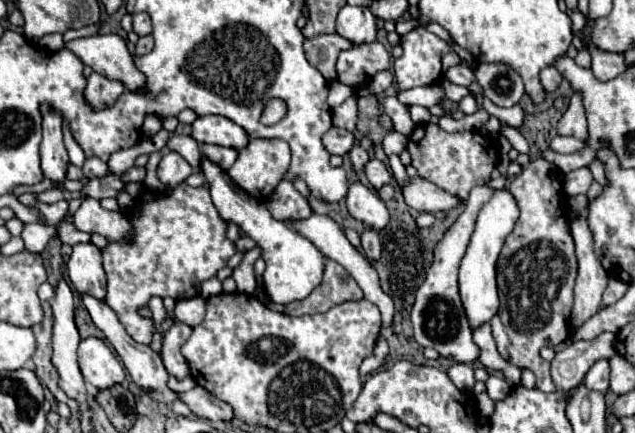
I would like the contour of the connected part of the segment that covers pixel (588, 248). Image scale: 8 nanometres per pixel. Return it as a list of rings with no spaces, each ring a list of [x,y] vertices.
[[[578,216],[570,224],[570,232],[576,242],[578,278],[574,286],[574,306],[570,314],[572,328],[578,330],[590,316],[600,310],[602,294],[608,284],[608,274],[592,250],[592,232],[584,216]]]

